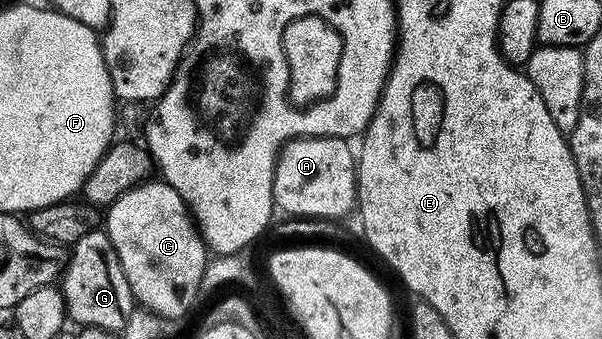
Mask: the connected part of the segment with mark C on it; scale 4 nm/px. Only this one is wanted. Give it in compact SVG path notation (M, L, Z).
M145 181L138 184L137 187L131 188L130 191L124 192L114 203L112 203L104 215L104 230L107 237L110 239L110 243L116 249L116 253L120 257L120 265L124 269L124 273L128 277L128 285L132 289L135 300L139 304L142 303L147 312L155 315L163 316L171 321L177 321L186 310L194 303L194 298L198 293L203 290L202 278L204 277L206 265L208 262L208 248L203 241L201 234L186 206L186 202L180 197L180 193L176 193L176 189L172 189L170 184L165 181L157 181L158 183L152 183L153 181Z

